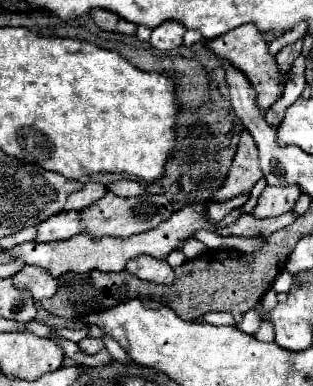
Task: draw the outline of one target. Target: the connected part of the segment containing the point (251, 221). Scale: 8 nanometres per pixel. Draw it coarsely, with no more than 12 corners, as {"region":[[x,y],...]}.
{"region":[[293,209],[259,219],[245,213],[219,235],[265,235],[291,225]]}

